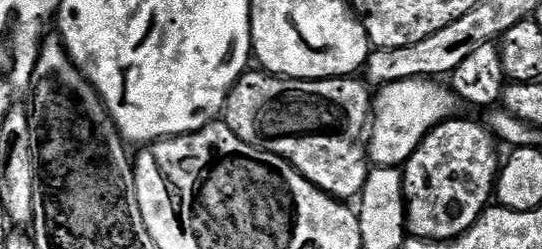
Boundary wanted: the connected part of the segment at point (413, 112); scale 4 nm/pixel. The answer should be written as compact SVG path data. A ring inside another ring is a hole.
M419 78L382 86L375 97L367 150L370 162L380 168L396 168L406 164L413 151L436 125L448 120L459 98L442 82Z

